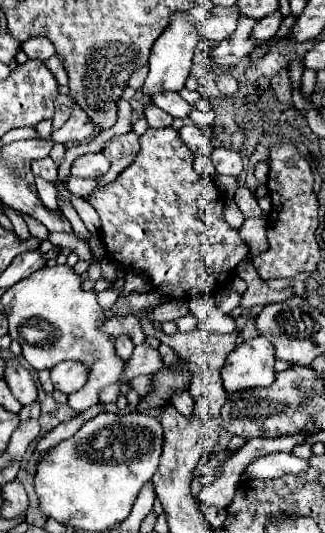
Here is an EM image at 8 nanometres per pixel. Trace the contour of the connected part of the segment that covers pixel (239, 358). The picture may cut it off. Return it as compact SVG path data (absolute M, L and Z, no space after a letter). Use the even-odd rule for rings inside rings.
M265 336L241 342L225 360L221 370L227 394L247 388L271 386L275 382L275 352Z

